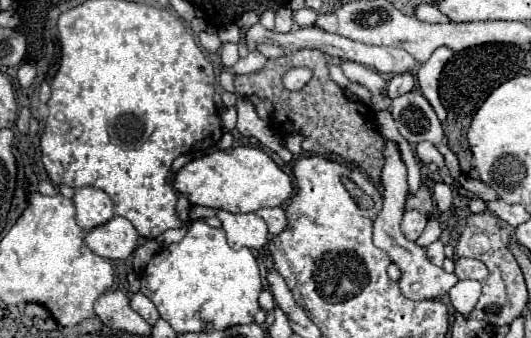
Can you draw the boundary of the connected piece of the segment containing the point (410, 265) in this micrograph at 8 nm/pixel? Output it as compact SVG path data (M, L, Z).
M387 142L387 148L385 148L385 168L381 174L381 184L383 184L383 210L379 212L379 216L375 220L373 242L377 248L387 252L391 262L395 262L399 266L399 270L401 270L401 278L399 278L401 294L405 298L411 298L411 300L431 300L431 298L439 298L439 296L447 294L457 284L457 276L447 274L443 268L431 264L431 260L425 256L425 250L421 246L417 246L415 242L407 240L399 228L403 212L405 212L403 206L405 206L405 196L407 196L409 188L407 188L407 168L399 156L397 146L391 142Z

